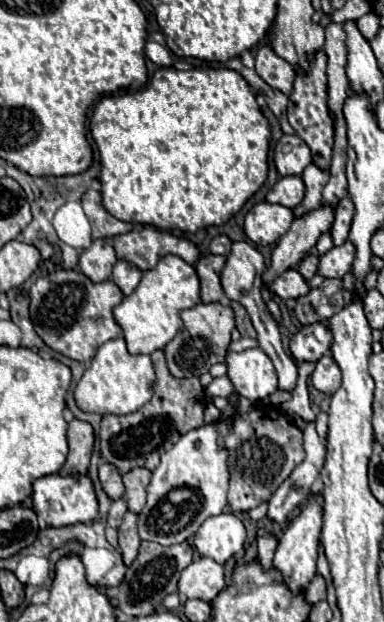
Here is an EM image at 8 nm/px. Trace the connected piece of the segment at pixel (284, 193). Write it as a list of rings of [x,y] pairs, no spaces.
[[[285,175],[271,187],[271,191],[267,193],[267,201],[281,203],[293,209],[297,203],[301,203],[303,193],[305,193],[305,183],[301,175]]]

